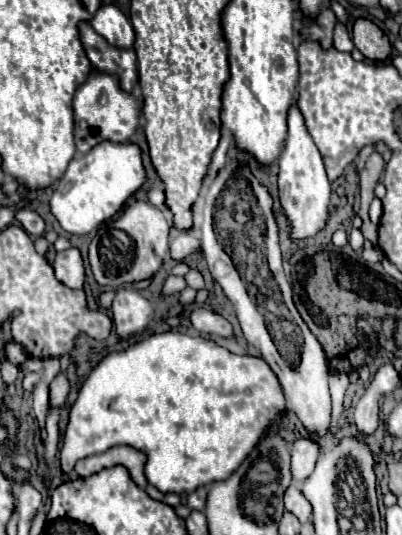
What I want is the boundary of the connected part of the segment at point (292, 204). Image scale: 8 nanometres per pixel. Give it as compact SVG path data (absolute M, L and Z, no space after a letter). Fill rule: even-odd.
M296 104L288 110L288 136L284 142L284 150L278 158L280 172L278 172L278 190L280 190L280 202L284 208L286 218L292 224L292 238L308 238L320 232L328 220L328 204L330 204L330 180L324 170L324 162L320 158L320 152L316 150L316 144L312 142L312 136L308 134L304 114Z

